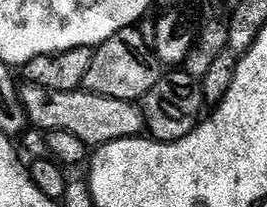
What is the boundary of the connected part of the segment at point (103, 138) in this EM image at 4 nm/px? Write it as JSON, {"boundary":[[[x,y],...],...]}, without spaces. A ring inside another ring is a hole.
{"boundary":[[[23,81],[18,91],[27,123],[41,132],[68,132],[84,140],[88,148],[97,148],[125,138],[139,137],[147,129],[146,117],[138,102],[112,100],[112,96],[93,94],[85,88],[72,92],[51,92],[40,84]]]}

